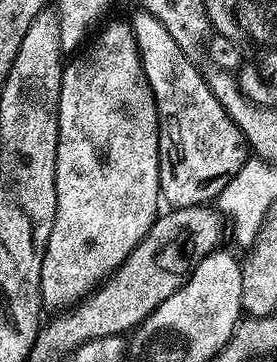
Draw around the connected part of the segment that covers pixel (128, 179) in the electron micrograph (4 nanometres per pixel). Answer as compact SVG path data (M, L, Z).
M124 18L117 20L116 23L109 24L96 37L95 44L88 51L82 51L80 50L78 54L71 57L76 57L76 59L68 58L62 68L59 99L59 136L57 137L56 149L56 217L48 233L43 260L40 263L39 287L42 306L47 309L52 307L52 312L55 313L62 313L74 307L76 303L82 303L103 280L109 278L127 260L129 253L133 253L135 246L147 236L149 229L155 224L155 220L161 211L161 196L159 194L159 114L157 113L155 98L149 89L149 81L143 72L139 46L135 40L130 22Z

